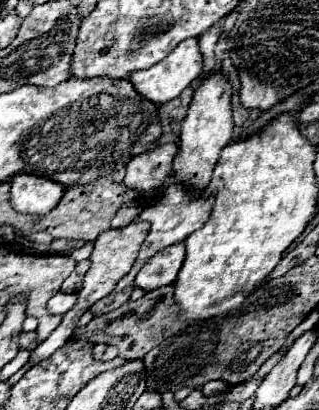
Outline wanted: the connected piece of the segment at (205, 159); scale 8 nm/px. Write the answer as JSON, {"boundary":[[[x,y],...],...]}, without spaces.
{"boundary":[[[221,70],[211,72],[199,80],[189,112],[181,124],[179,156],[175,158],[175,172],[179,172],[179,176],[175,176],[175,180],[191,188],[205,188],[209,184],[213,168],[219,160],[219,152],[233,140],[235,126],[231,118],[231,94],[233,88],[229,84],[229,78]]]}

